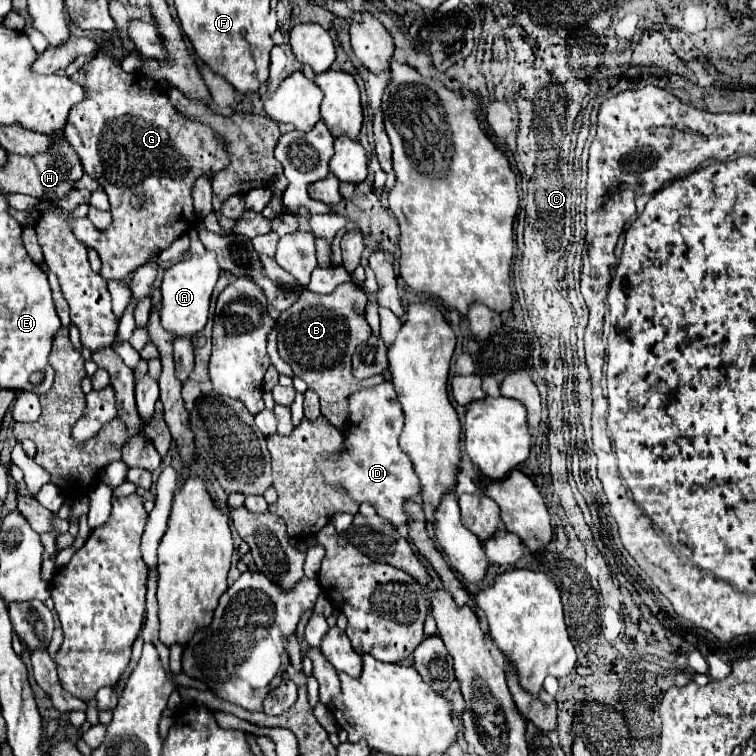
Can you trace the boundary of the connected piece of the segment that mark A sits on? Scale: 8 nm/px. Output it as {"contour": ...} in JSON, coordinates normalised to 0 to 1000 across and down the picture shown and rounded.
{"contour":[[[275,332],[270,340],[241,343],[233,351],[222,353],[214,369],[214,403],[212,403],[212,427],[230,446],[254,446],[265,440],[275,425],[275,406],[280,382],[288,372],[288,351],[286,337]]]}

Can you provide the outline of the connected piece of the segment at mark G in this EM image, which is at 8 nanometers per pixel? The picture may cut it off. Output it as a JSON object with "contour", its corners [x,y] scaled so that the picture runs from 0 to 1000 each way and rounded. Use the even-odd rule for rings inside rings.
{"contour":[[[138,70],[116,81],[93,104],[111,115],[114,128],[93,144],[90,160],[85,165],[85,179],[101,197],[111,226],[132,239],[148,271],[148,295],[143,303],[130,306],[115,287],[93,287],[93,299],[103,319],[130,332],[135,343],[132,366],[138,366],[140,372],[161,369],[185,351],[196,348],[209,332],[225,327],[233,313],[259,298],[259,282],[251,258],[254,245],[265,231],[280,231],[296,224],[304,216],[304,208],[299,202],[296,187],[286,181],[278,165],[238,152],[235,144],[228,139],[222,123],[214,115],[209,120],[209,110],[204,104],[185,97],[167,97],[159,86],[153,86],[153,81],[148,81],[148,75],[140,75]],[[175,258],[190,258],[190,269],[185,276],[172,274]]]}

